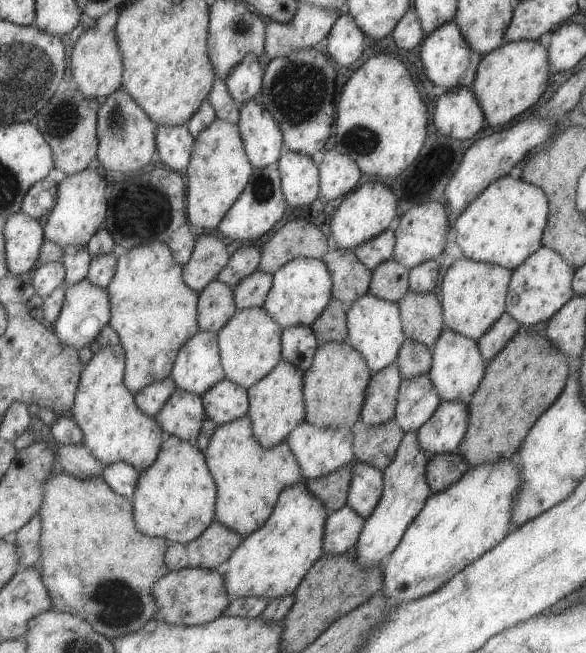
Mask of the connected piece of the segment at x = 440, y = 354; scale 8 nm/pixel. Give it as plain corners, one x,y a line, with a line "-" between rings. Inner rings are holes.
444,328
432,346
432,351
433,361
428,373
439,397
442,401
458,401
468,405
484,378
488,363
480,352
479,344
474,339

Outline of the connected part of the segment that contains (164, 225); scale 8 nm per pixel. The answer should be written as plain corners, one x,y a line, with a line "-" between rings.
142,168
128,174
126,180
112,186
103,226
110,231
116,246
126,251
154,240
165,242
176,262
184,266
190,260
197,236
186,214
187,185
182,176
168,168

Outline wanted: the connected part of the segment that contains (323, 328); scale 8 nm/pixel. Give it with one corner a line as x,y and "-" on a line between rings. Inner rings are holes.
332,297
322,314
311,324
319,343
346,341
348,343
347,310
344,303

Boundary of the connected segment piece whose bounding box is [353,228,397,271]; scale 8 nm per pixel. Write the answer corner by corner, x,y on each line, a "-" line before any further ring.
388,228
382,234
359,244
353,253
373,271
381,262
393,258
396,241
395,232

